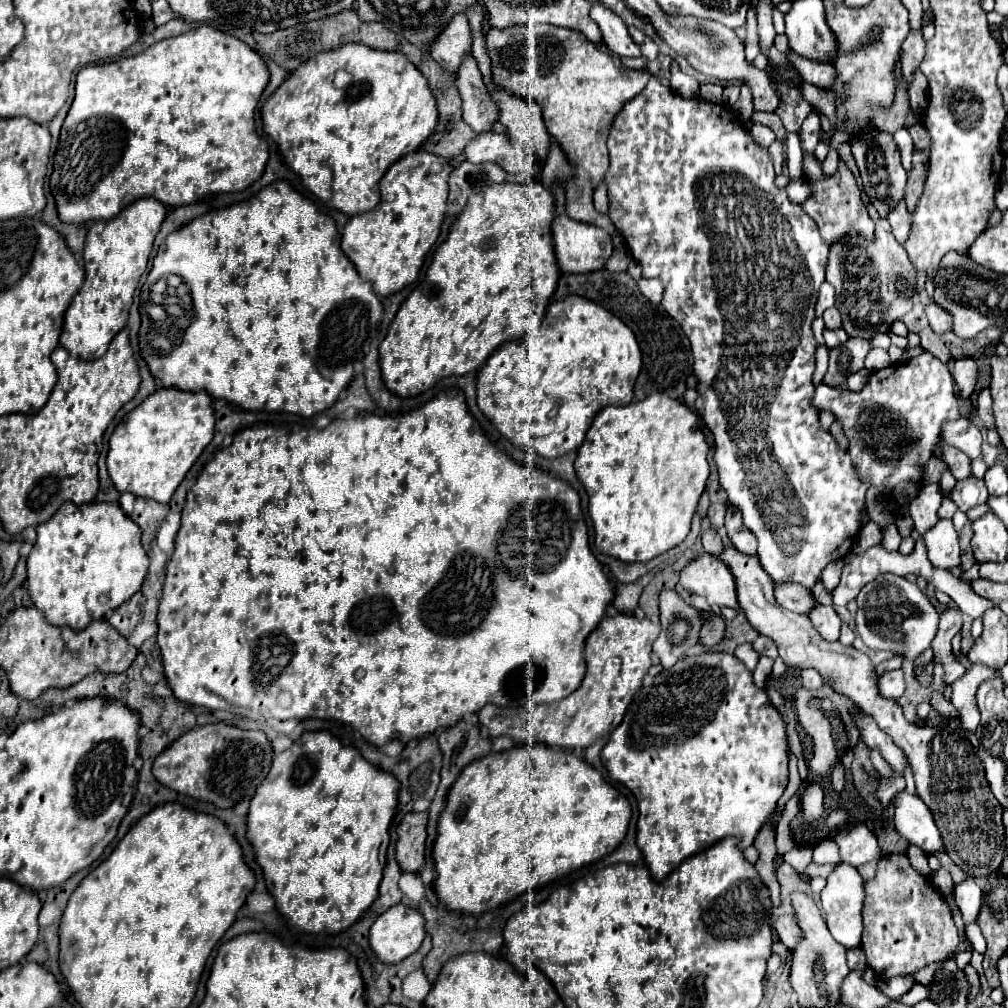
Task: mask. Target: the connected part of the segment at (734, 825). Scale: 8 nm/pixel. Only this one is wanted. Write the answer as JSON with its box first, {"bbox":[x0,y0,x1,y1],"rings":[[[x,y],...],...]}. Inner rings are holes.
{"bbox":[602,652,788,882],"rings":[[[704,652],[700,656],[688,656],[680,662],[676,662],[670,670],[664,670],[662,674],[646,680],[640,694],[634,698],[634,702],[626,710],[624,720],[612,732],[608,744],[604,746],[602,762],[608,768],[612,780],[622,782],[636,796],[638,810],[640,810],[638,826],[636,826],[638,848],[642,850],[642,854],[650,866],[652,878],[658,882],[662,878],[666,878],[666,874],[676,870],[686,858],[698,854],[700,850],[706,850],[706,846],[712,846],[714,842],[718,842],[726,836],[734,836],[738,840],[740,850],[748,848],[754,842],[758,830],[772,818],[776,804],[778,804],[778,798],[782,796],[782,792],[788,784],[788,740],[786,740],[784,720],[782,720],[780,712],[772,706],[766,690],[754,686],[752,672],[738,658],[734,658],[732,654],[726,654],[726,652]]]}

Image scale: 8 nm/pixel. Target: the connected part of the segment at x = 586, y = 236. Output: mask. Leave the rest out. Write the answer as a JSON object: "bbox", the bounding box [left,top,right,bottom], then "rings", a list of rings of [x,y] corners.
{"bbox":[552,216,612,274],"rings":[[[556,216],[552,224],[552,238],[554,238],[558,266],[562,272],[568,272],[568,274],[590,274],[590,272],[602,270],[606,260],[612,256],[612,240],[606,230],[594,224],[574,222],[568,216]]]}

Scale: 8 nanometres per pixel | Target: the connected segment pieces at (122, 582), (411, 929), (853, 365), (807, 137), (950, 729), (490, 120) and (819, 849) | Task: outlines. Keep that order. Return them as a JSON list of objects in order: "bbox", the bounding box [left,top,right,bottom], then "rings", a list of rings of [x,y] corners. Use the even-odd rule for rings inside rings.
[{"bbox":[28,502,150,630],"rings":[[[64,502],[64,504],[58,508],[58,512],[56,512],[48,522],[44,522],[44,524],[38,526],[36,544],[34,544],[34,548],[32,548],[30,556],[28,556],[28,592],[30,592],[30,596],[32,596],[34,606],[36,606],[38,610],[42,610],[44,616],[46,616],[46,620],[52,622],[54,626],[70,626],[70,628],[74,628],[74,630],[82,630],[82,628],[86,628],[86,624],[90,624],[92,620],[102,618],[108,610],[114,610],[116,606],[120,606],[122,602],[126,602],[130,596],[134,596],[134,594],[140,590],[142,582],[144,582],[144,576],[146,576],[146,572],[148,572],[150,560],[148,560],[146,550],[142,548],[140,536],[142,536],[142,530],[138,530],[138,526],[134,526],[134,522],[130,522],[130,516],[128,516],[128,514],[120,508],[120,504],[116,504],[116,502],[90,502],[90,504],[86,504],[86,506],[74,506],[74,504],[70,504],[70,502]]]},{"bbox":[370,906,426,964],"rings":[[[392,906],[370,928],[370,946],[386,964],[396,964],[414,954],[426,936],[426,922],[416,908]]]},{"bbox":[824,338,870,386],"rings":[[[848,338],[844,344],[830,348],[830,364],[824,376],[826,386],[842,386],[846,376],[864,368],[864,358],[870,352],[870,340]]]},{"bbox":[802,110,822,152],"rings":[[[812,110],[802,124],[802,150],[806,150],[806,152],[816,150],[816,146],[820,142],[820,132],[822,132],[820,114],[816,110]]]},{"bbox":[720,548,1004,878],"rings":[[[724,548],[724,552],[720,554],[720,560],[732,570],[734,574],[734,580],[736,580],[736,588],[738,588],[738,604],[740,608],[744,610],[748,622],[764,636],[772,638],[774,644],[778,646],[778,654],[780,658],[784,660],[786,666],[790,668],[798,668],[798,670],[804,670],[804,668],[814,668],[820,672],[820,676],[824,678],[824,682],[834,690],[834,692],[840,692],[840,694],[846,694],[850,696],[860,712],[864,716],[870,716],[880,730],[884,730],[896,746],[900,746],[908,760],[910,760],[910,766],[912,766],[912,772],[914,772],[914,780],[916,780],[916,792],[918,796],[926,802],[926,806],[930,808],[932,816],[934,816],[934,822],[942,834],[942,840],[944,840],[944,848],[946,848],[946,854],[954,860],[956,866],[960,866],[966,874],[970,874],[972,878],[988,878],[988,876],[994,876],[998,872],[998,868],[1002,866],[1002,860],[1004,860],[1004,826],[1002,826],[1002,806],[1000,802],[994,798],[988,782],[986,782],[986,776],[984,776],[984,766],[982,762],[978,760],[976,756],[976,750],[974,746],[970,744],[970,740],[966,738],[964,730],[958,726],[958,724],[944,724],[944,726],[936,726],[936,728],[930,728],[930,726],[916,726],[916,724],[910,724],[904,714],[902,714],[902,706],[896,702],[896,700],[890,700],[890,698],[882,698],[878,694],[878,674],[874,672],[874,666],[870,662],[870,658],[862,652],[858,652],[854,646],[842,646],[838,642],[824,642],[818,632],[812,628],[808,616],[802,616],[802,614],[794,614],[782,606],[778,606],[776,598],[774,598],[774,582],[772,578],[762,570],[760,562],[758,562],[758,556],[744,556],[742,552],[738,552],[736,548]]]},{"bbox":[456,54,498,132],"rings":[[[472,54],[462,58],[462,64],[456,72],[456,88],[460,90],[462,98],[462,112],[464,120],[474,128],[474,132],[484,132],[498,120],[498,110],[492,104],[478,64]]]},{"bbox":[812,839,840,864],"rings":[[[824,839],[814,848],[812,860],[819,864],[838,863],[840,854],[832,839]]]}]

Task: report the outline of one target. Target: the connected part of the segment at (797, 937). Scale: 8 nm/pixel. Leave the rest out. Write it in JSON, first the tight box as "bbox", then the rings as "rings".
{"bbox":[774,916,802,950],"rings":[[[780,916],[774,924],[774,930],[788,950],[794,950],[794,946],[798,946],[798,942],[802,940],[802,930],[798,930],[794,916]]]}

